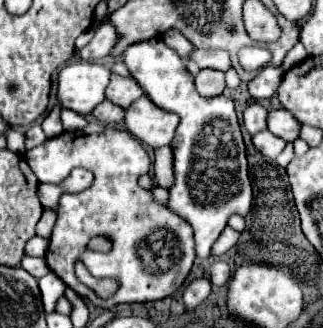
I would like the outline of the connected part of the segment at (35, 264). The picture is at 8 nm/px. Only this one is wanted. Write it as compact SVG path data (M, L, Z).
M24 255L24 257L22 257L22 267L24 267L32 277L36 277L36 279L44 277L44 275L50 271L48 265L46 265L46 261L44 261L44 257Z

